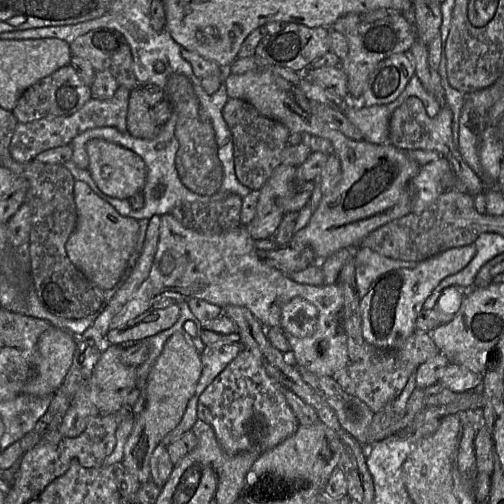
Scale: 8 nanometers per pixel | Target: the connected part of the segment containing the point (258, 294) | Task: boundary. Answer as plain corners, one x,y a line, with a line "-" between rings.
171,214
162,215
159,241
149,275
113,317
109,330
123,326
162,299
174,299
178,303
197,298
221,308
228,305
244,306
265,328
282,329
291,347
288,357
298,368
304,368
316,375
332,377
350,362
347,336
342,325
341,289
337,284
313,286
293,281
289,275
262,262
254,243
255,240
243,225
222,233
202,233
185,228

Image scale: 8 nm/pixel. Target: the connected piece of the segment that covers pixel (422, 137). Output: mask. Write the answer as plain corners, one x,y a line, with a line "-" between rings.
411,96
396,108
390,116
389,143
402,150
420,149
439,153
449,161
452,171
465,188
465,192
475,197
480,193
484,193
486,186
481,178
464,161
458,148
454,145
452,120
453,113
448,106
442,106
435,117
430,117
422,101
415,96

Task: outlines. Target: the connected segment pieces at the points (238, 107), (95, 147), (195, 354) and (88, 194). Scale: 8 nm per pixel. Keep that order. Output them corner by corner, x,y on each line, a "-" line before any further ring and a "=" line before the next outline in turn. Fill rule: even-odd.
229,98
222,109
222,115
232,134
237,179
250,190
260,190
274,169
281,164
281,153
288,145
289,129
263,116
253,105
241,99
=
92,139
86,145
89,159
87,170
97,187
107,196
116,199
129,199
142,192
146,182
147,167
140,156
133,151
107,142
102,139
=
180,332
172,334
162,349
161,354
152,365
147,377
146,405
135,415
133,429
124,446
123,465
135,475
141,484
150,480
150,458
162,439
179,424
190,398
195,393
202,372
201,354
=
82,181
74,182
74,201
77,222
65,245
67,256
89,281
104,291
109,290
119,281
134,251
139,222
120,215

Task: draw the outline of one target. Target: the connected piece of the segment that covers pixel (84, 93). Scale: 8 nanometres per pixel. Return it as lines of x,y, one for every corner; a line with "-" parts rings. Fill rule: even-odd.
69,63
28,87
11,112
19,123
28,123
46,117
70,116
91,98
91,88
81,80

